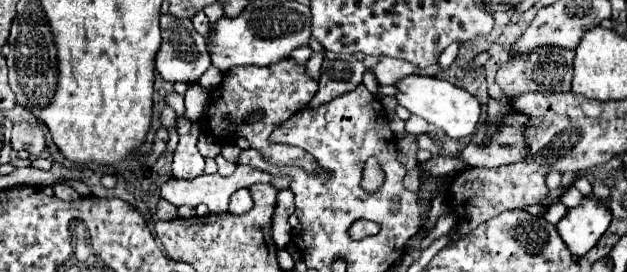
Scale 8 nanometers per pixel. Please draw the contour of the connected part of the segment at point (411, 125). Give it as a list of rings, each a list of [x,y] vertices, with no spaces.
[[[411,117],[405,122],[405,131],[398,138],[403,138],[407,134],[422,134],[426,133],[428,130],[428,123],[420,117]]]

